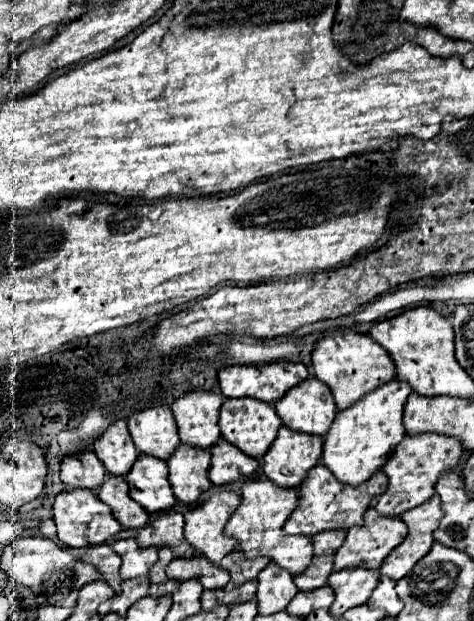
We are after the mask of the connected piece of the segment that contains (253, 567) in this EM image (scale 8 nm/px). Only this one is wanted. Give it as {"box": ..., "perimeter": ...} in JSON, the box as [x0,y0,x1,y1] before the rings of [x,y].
{"box":[220,551,270,587],"perimeter":[[[234,551],[234,553],[226,555],[226,559],[222,559],[220,567],[226,569],[226,571],[230,571],[232,587],[240,587],[242,583],[246,583],[246,581],[250,581],[250,579],[256,579],[258,573],[260,573],[268,563],[270,563],[270,559],[262,559],[262,557],[258,557],[258,559],[246,559],[246,561],[244,561],[244,559],[240,559],[238,553]]]}

